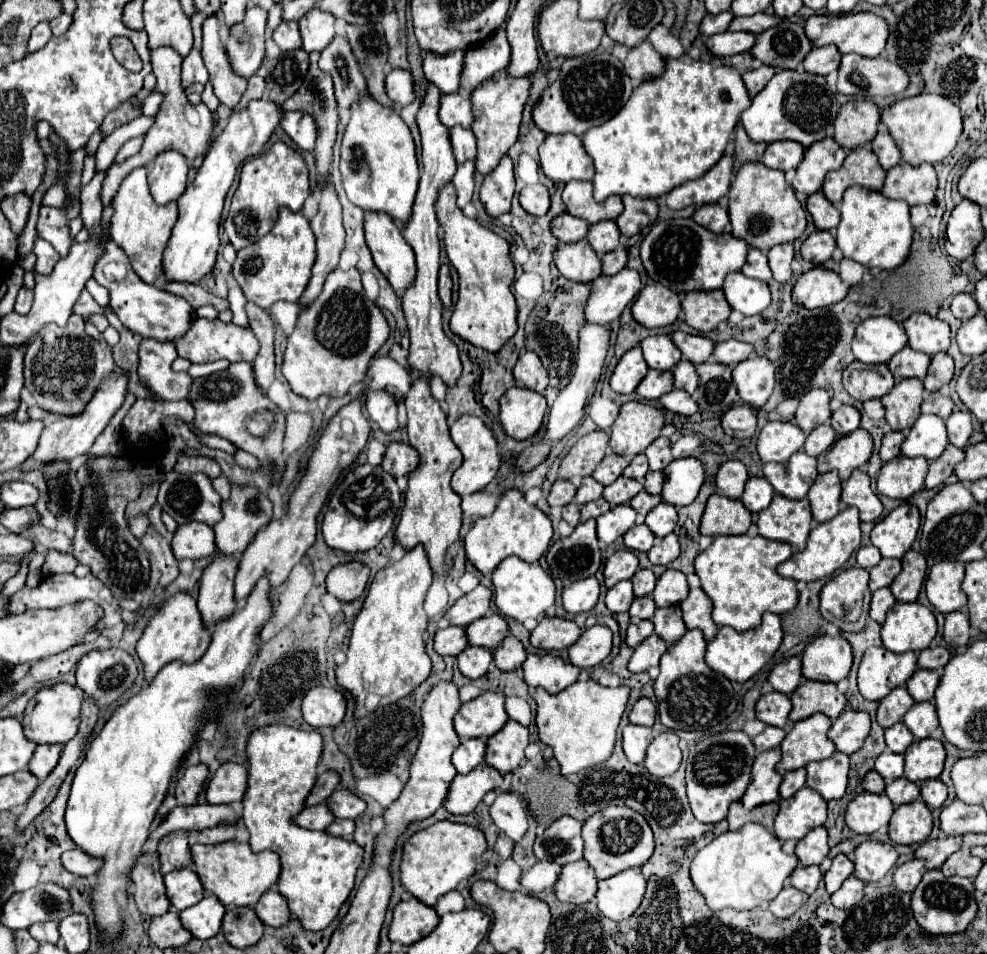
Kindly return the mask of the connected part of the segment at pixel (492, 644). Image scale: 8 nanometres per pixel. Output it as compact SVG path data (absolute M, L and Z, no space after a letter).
M500 614L484 616L466 626L466 636L472 646L494 650L508 636L508 624Z

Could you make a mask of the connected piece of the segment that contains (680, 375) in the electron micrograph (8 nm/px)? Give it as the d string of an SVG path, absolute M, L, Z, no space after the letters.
M680 360L674 366L674 388L686 390L688 394L692 394L696 390L696 384L700 382L700 378L696 376L696 366L688 360Z

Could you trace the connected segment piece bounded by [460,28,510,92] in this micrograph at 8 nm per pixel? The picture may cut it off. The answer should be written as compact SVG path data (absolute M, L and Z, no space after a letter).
M500 28L488 40L480 42L480 46L472 46L464 52L464 74L460 74L460 92L472 92L496 72L508 68L508 60L510 44L506 40L504 28Z

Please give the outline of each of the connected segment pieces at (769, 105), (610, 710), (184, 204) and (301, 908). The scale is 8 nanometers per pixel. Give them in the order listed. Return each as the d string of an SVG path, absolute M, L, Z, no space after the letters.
M782 70L772 76L762 92L752 98L752 104L742 112L742 124L746 134L754 142L776 142L776 140L794 140L808 148L810 138L822 140L828 136L830 126L838 114L838 102L830 94L826 80L816 74Z
M594 680L574 682L556 696L550 696L542 688L534 690L534 700L538 706L536 726L540 740L552 748L554 758L558 760L564 776L596 766L608 760L608 756L612 756L616 742L616 728L626 710L628 694L630 694L628 686L606 688Z
M252 100L240 112L234 112L218 138L214 140L210 152L204 158L202 168L198 170L194 182L178 200L180 218L172 228L172 236L164 250L162 272L166 282L188 282L198 284L214 266L216 252L220 246L218 224L224 206L224 198L234 182L234 170L250 156L256 156L260 148L268 142L270 134L276 130L284 116L284 110L272 100Z
M270 724L252 730L246 742L248 788L242 800L242 820L250 832L252 852L272 850L280 856L282 872L278 890L288 900L290 912L308 932L320 932L332 924L354 888L356 870L362 864L362 848L356 842L332 838L326 832L310 832L292 824L292 816L304 808L304 798L316 782L316 766L322 756L322 736L316 730L294 730Z

